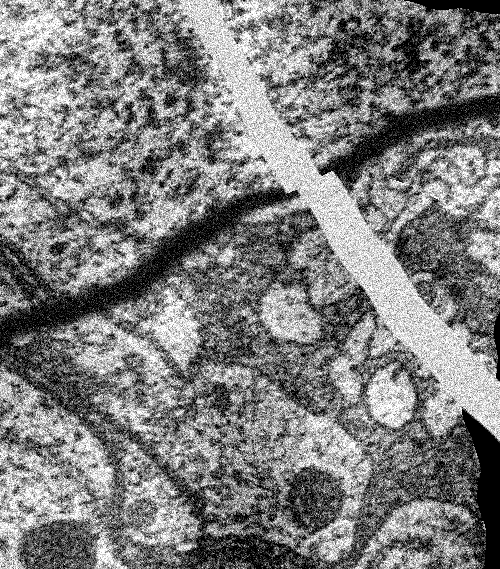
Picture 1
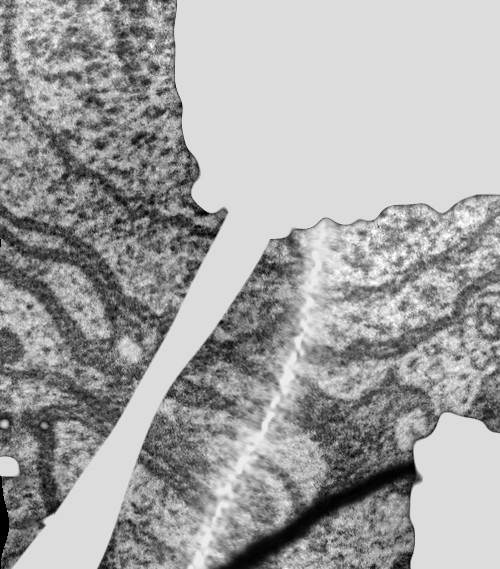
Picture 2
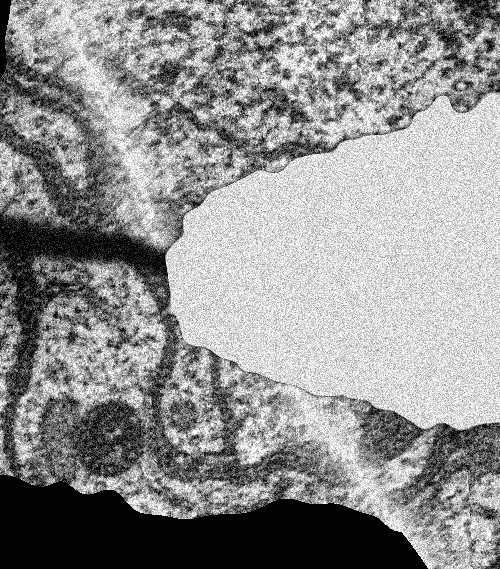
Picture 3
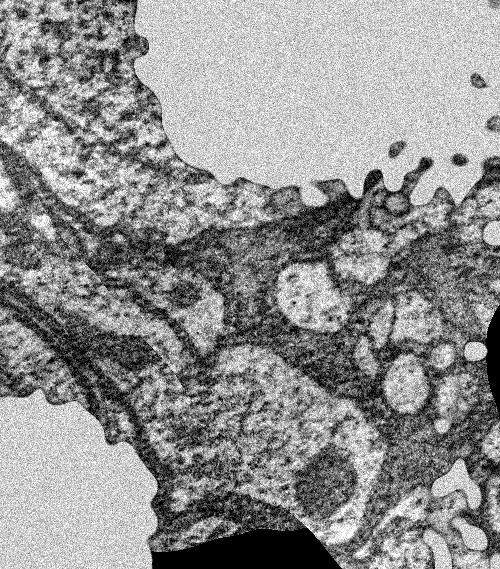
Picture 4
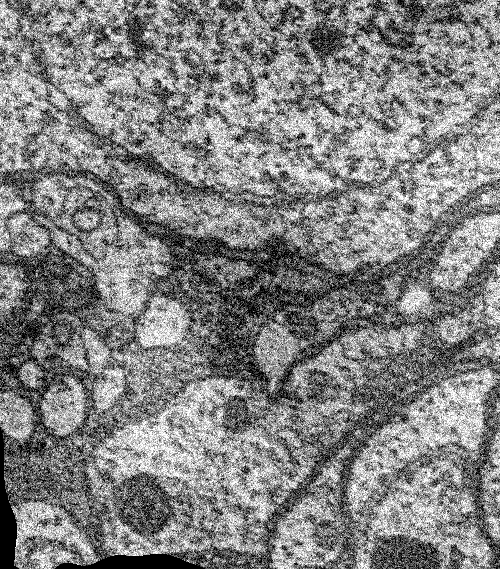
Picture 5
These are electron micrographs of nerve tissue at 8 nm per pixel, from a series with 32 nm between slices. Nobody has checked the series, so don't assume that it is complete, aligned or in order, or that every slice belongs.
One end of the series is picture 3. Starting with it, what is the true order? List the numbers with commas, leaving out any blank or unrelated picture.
3, 4, 1, 5, 2

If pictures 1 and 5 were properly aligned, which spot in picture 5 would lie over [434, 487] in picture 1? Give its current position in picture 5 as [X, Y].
[25, 489]

